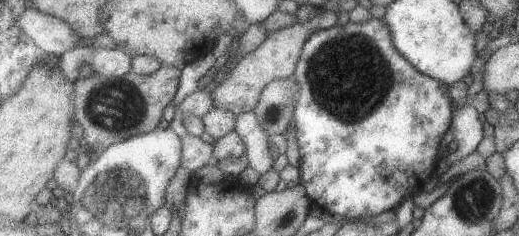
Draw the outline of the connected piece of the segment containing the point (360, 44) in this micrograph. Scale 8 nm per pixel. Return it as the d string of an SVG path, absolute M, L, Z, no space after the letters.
M371 16L368 21L362 21L362 23L348 21L345 25L334 25L328 29L312 31L301 47L292 78L298 85L298 95L296 95L296 105L294 105L294 125L300 155L299 166L297 167L300 173L300 184L304 187L310 202L317 205L322 212L342 215L342 217L352 220L372 217L383 211L394 211L404 197L414 197L416 193L422 192L425 181L436 175L436 167L440 160L437 152L442 137L450 127L454 108L450 103L449 86L414 69L414 66L410 65L392 47L390 33L388 33L386 23L382 19Z

